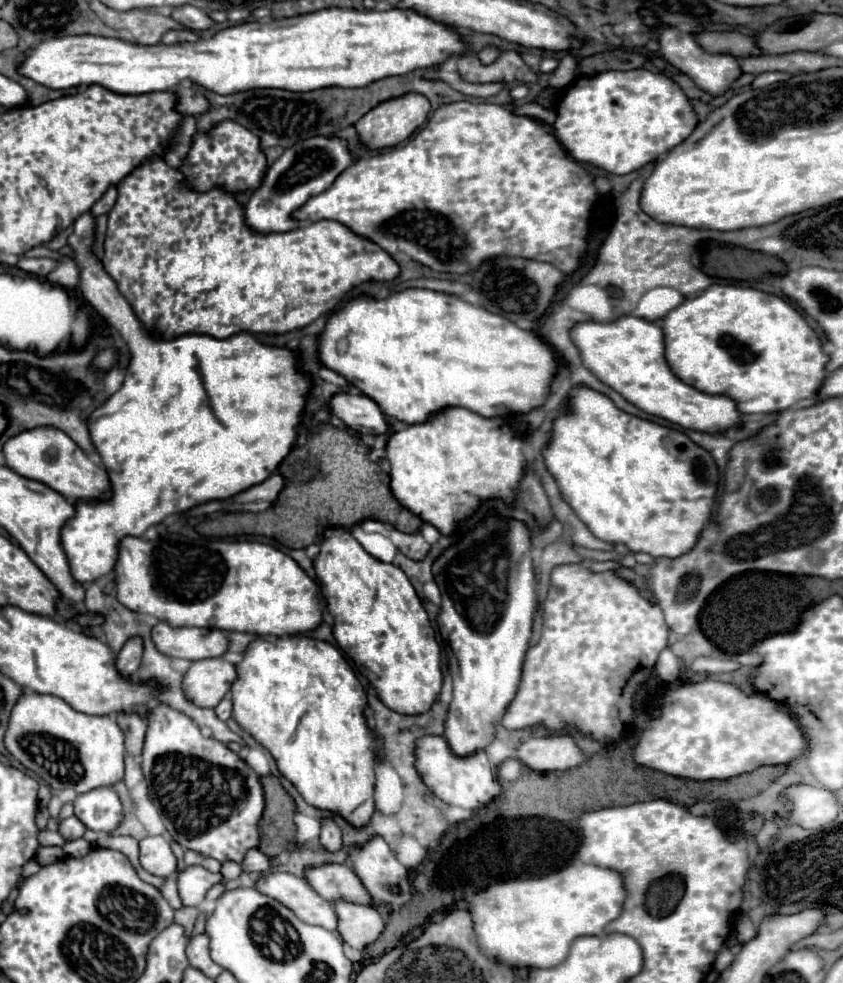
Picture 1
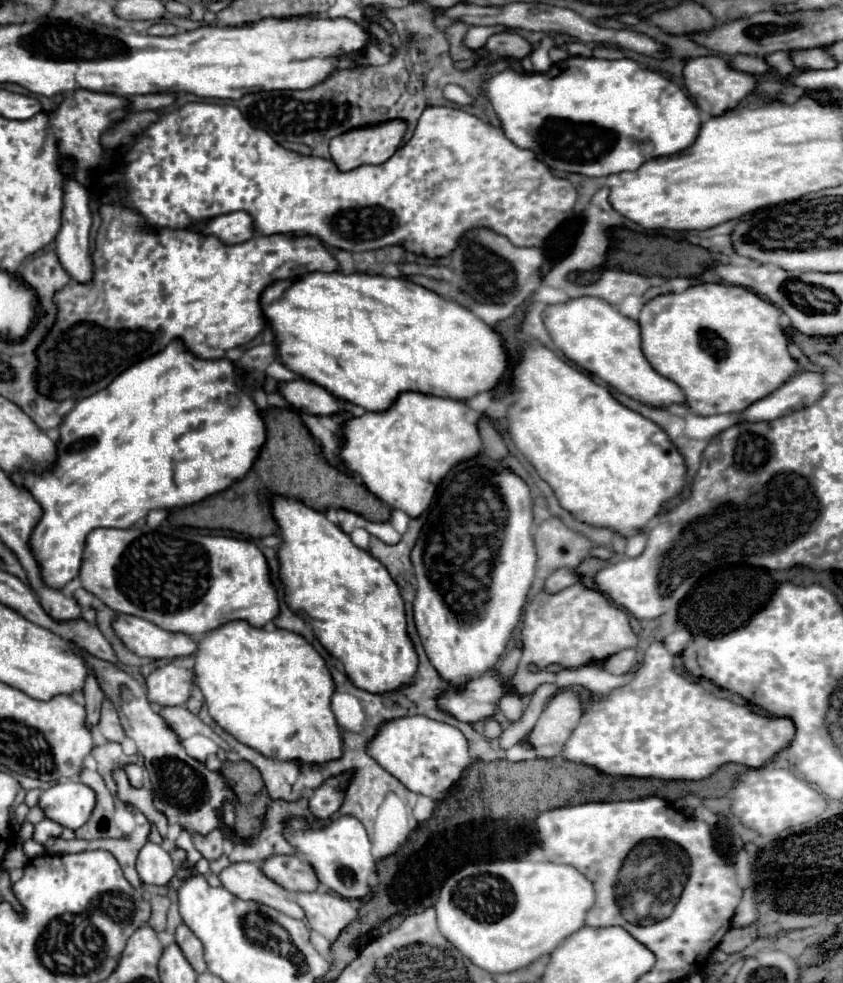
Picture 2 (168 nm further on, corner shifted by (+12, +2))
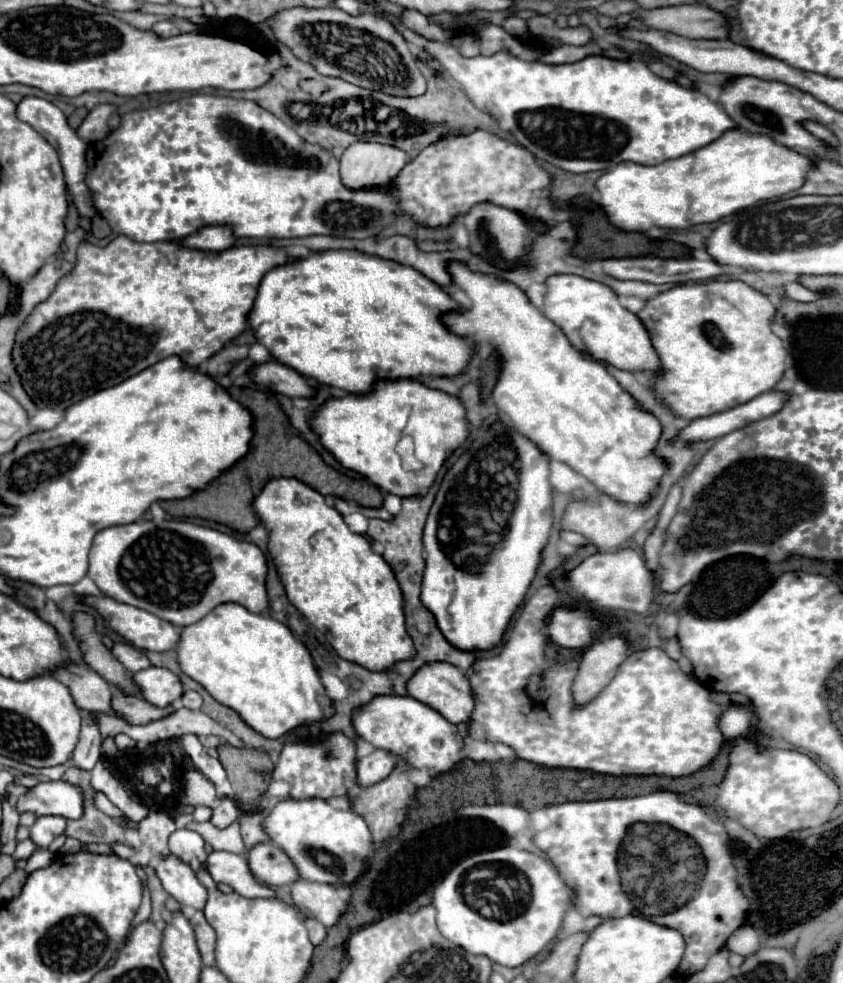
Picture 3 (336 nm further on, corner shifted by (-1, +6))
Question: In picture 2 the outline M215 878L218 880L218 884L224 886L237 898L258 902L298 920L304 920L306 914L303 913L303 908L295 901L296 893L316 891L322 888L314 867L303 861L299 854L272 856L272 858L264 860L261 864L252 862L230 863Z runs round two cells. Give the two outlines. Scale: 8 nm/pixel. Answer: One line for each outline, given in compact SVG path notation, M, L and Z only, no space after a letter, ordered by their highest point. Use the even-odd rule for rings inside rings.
M299 854L272 856L261 862L263 873L283 889L292 893L316 891L322 888L314 867Z
M252 862L230 863L217 875L218 884L224 886L231 894L242 900L258 902L274 908L291 918L304 920L306 914L295 901L296 893L289 892L263 873L261 864Z

